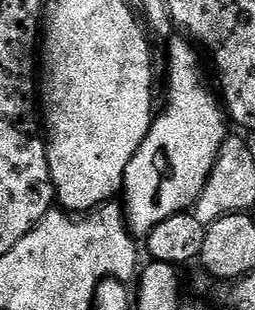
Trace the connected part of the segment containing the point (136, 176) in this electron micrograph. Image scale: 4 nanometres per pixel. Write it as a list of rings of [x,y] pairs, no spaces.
[[[177,36],[169,46],[169,99],[165,102],[165,111],[152,119],[145,132],[145,138],[134,149],[133,157],[127,164],[125,185],[123,187],[123,209],[134,235],[148,236],[155,224],[163,224],[167,216],[188,211],[203,192],[207,180],[217,165],[217,157],[225,145],[227,114],[219,101],[218,95],[205,87],[205,78],[201,75],[201,62],[197,59],[198,47],[188,37]]]

